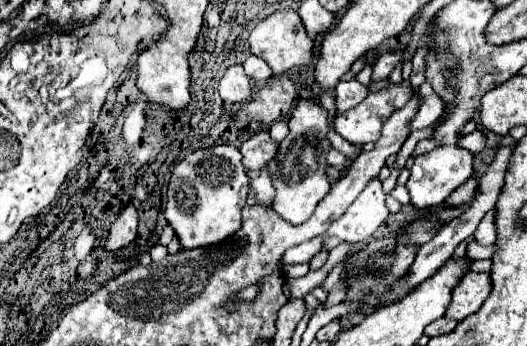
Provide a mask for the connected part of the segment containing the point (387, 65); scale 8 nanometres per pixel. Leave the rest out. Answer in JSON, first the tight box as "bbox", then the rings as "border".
{"bbox":[371,47,405,81],"border":[[[405,47],[399,49],[399,51],[393,51],[393,53],[381,55],[381,57],[377,59],[375,67],[373,67],[373,75],[371,75],[373,81],[375,81],[375,79],[387,79],[387,77],[391,75],[391,71],[395,69],[395,65],[403,61],[403,53],[405,53]]]}

